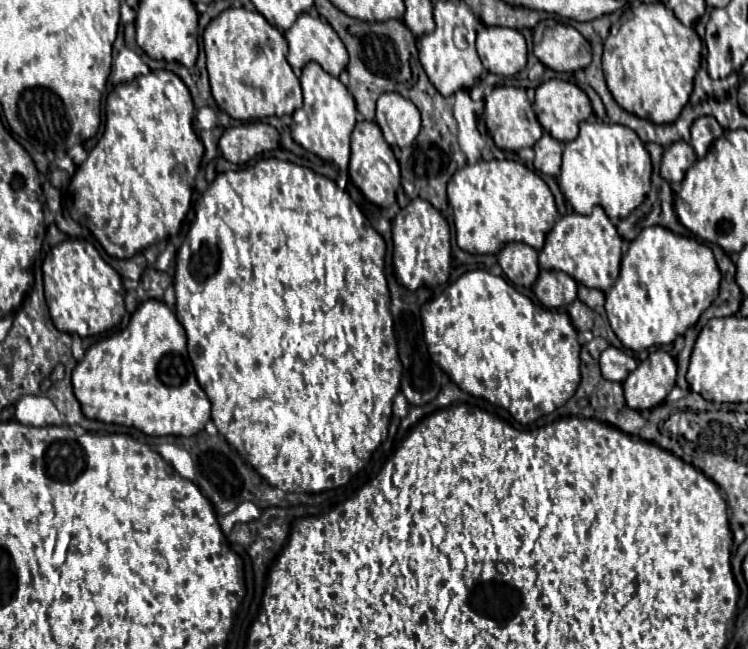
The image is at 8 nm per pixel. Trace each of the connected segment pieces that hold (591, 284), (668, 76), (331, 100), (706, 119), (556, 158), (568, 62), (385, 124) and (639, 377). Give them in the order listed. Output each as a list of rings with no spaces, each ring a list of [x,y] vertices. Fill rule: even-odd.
[[[595,206],[591,216],[569,214],[563,216],[547,234],[545,246],[539,252],[541,270],[559,270],[573,276],[579,284],[587,288],[597,288],[607,292],[617,276],[623,254],[623,238],[617,234],[617,228],[611,224],[601,206]]]
[[[641,4],[623,12],[605,40],[603,72],[607,86],[625,112],[653,124],[671,124],[679,118],[693,92],[701,48],[697,32],[683,26],[665,4]]]
[[[309,62],[301,75],[301,88],[303,93],[303,106],[293,114],[291,124],[291,136],[293,140],[303,146],[305,150],[317,154],[325,162],[335,164],[341,170],[347,170],[349,164],[349,142],[351,132],[357,123],[357,110],[355,100],[349,94],[349,90],[339,82],[339,78],[333,78],[327,74],[319,64]]]
[[[703,116],[697,118],[691,126],[691,144],[693,150],[697,154],[697,158],[705,156],[707,148],[713,144],[713,140],[717,140],[723,134],[723,128],[717,124],[717,120],[713,116]]]
[[[547,132],[541,136],[541,140],[533,146],[535,150],[535,168],[547,176],[559,176],[561,172],[561,152],[563,146],[559,140],[549,136]]]
[[[543,20],[533,30],[533,54],[555,72],[575,72],[591,64],[589,42],[573,28]]]
[[[385,92],[377,100],[375,122],[391,146],[409,146],[421,130],[417,106],[397,92]]]
[[[655,350],[623,382],[627,406],[649,410],[661,404],[675,386],[677,363],[665,350]]]

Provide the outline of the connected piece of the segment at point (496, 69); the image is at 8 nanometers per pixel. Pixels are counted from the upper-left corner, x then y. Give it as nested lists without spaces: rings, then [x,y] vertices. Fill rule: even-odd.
[[[479,26],[477,52],[485,70],[499,76],[513,76],[527,64],[525,38],[513,28]]]

